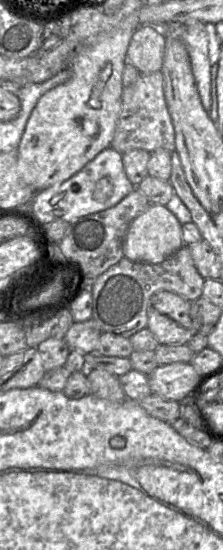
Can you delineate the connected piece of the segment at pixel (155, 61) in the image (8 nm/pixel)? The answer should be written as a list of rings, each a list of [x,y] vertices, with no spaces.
[[[155,26],[138,27],[131,38],[127,58],[140,74],[161,71],[165,53],[166,36]]]

